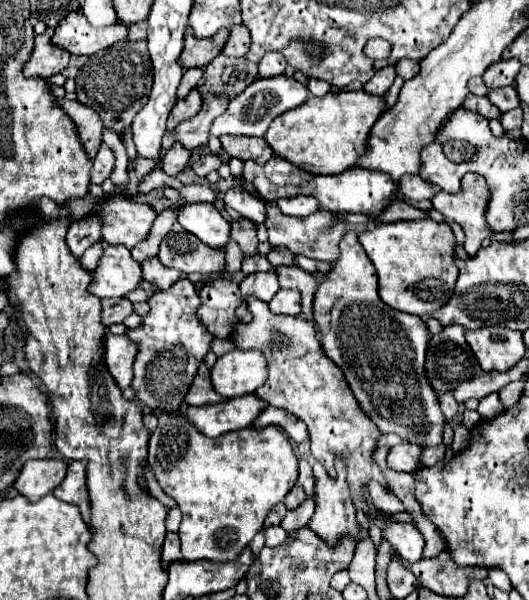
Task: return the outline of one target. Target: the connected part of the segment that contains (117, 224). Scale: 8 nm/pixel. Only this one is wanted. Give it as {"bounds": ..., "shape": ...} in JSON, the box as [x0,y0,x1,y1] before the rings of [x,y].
{"bounds":[37,195,157,249],"shape":[[[85,195],[85,197],[73,197],[71,201],[67,201],[63,207],[55,205],[51,199],[41,199],[37,203],[37,215],[49,219],[49,217],[65,217],[65,215],[71,215],[73,221],[85,217],[87,213],[91,211],[97,211],[103,215],[103,231],[101,231],[101,237],[105,243],[109,245],[125,245],[127,249],[133,249],[137,243],[145,241],[145,237],[149,237],[149,229],[153,227],[153,221],[157,217],[157,211],[151,207],[151,205],[143,205],[143,203],[137,203],[137,201],[129,201],[129,199],[123,199],[123,197],[109,197],[109,199],[103,199],[103,197],[93,197],[93,195]]]}

